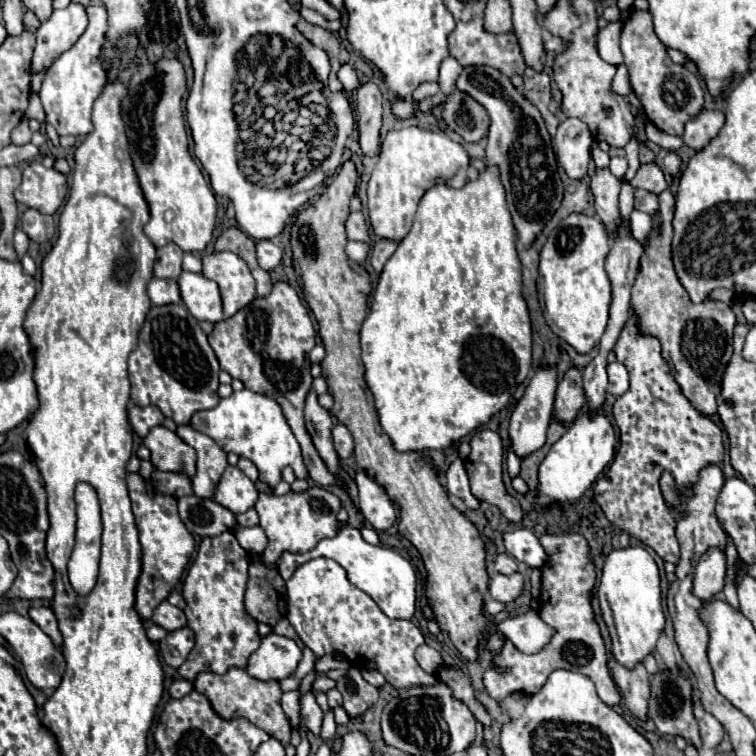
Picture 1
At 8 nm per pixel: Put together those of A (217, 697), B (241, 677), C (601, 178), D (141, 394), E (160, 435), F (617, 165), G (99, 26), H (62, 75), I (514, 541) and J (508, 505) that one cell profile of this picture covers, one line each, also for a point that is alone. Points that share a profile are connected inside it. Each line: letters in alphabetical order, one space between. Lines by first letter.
A B
C
D
E
F
G H
I
J

